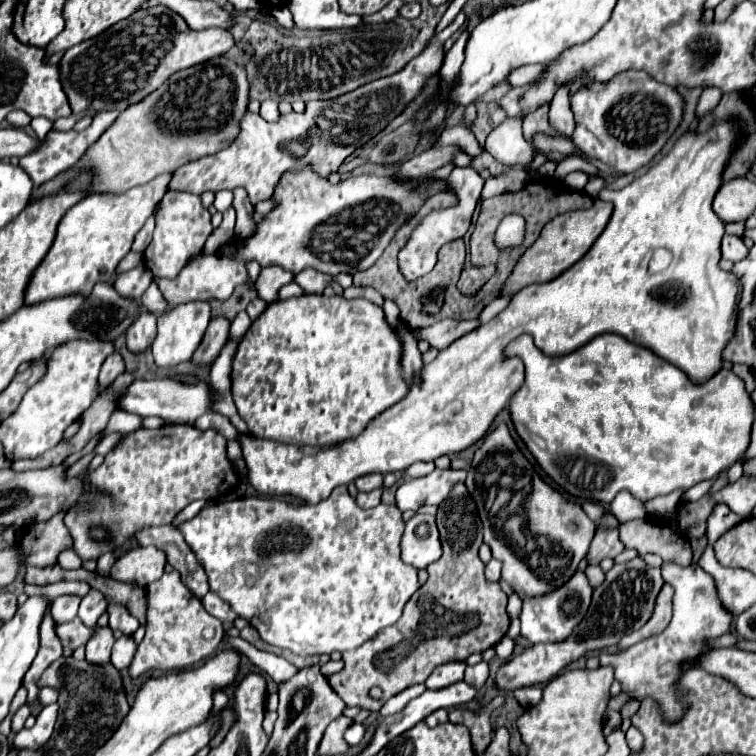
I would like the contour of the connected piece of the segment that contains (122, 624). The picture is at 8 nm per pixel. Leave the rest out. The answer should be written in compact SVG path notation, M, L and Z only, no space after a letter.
M110 605L108 607L110 613L110 627L116 631L122 631L124 635L132 635L138 629L138 619L134 619L134 615L128 613L128 609L124 605Z

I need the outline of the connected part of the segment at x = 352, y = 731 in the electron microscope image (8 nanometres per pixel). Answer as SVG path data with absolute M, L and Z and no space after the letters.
M353 723L353 725L346 730L344 739L346 739L348 744L354 746L361 742L365 735L365 732L366 728L364 724Z

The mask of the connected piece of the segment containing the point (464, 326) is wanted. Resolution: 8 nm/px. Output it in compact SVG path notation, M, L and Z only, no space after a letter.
M444 319L438 321L430 327L412 331L416 339L426 339L432 347L436 349L446 349L448 345L452 345L458 337L470 333L472 329L476 329L480 323L478 321L454 321L454 319Z

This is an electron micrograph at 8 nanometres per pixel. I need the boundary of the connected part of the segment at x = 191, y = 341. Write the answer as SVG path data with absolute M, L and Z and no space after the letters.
M192 301L192 303L184 303L176 309L172 309L166 315L158 317L158 335L152 343L152 355L158 367L174 367L178 363L190 361L192 353L196 351L196 347L200 345L204 331L208 327L210 321L210 303L206 301Z

